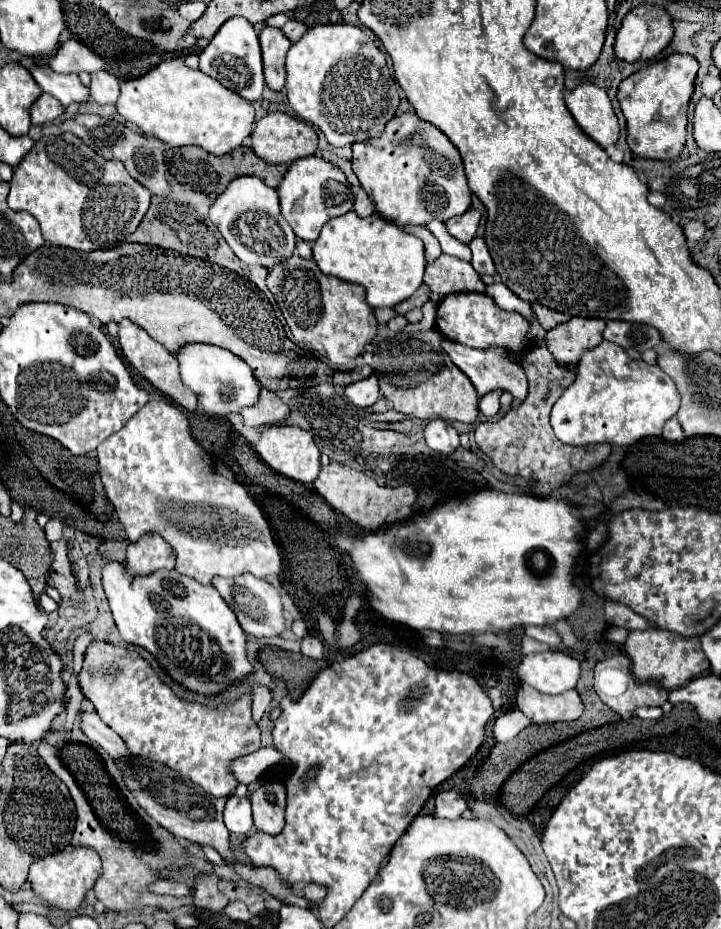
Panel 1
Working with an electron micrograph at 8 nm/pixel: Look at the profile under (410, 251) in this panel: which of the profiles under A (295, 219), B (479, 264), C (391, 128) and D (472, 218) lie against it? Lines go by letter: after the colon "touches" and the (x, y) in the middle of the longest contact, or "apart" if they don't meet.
A: touches (329, 221)
B: apart
C: touches (388, 219)
D: apart

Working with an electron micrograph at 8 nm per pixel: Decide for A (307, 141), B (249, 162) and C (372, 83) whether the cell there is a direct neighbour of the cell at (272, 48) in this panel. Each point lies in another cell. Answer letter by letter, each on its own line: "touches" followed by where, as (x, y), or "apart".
A: apart
B: apart
C: touches (285, 66)

